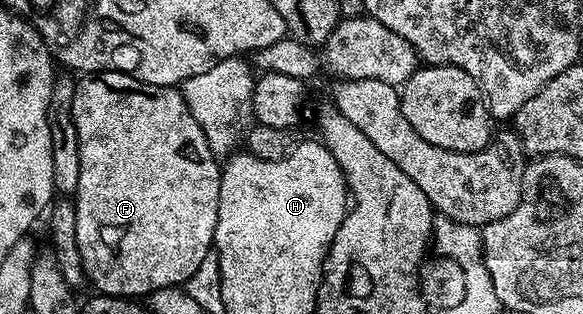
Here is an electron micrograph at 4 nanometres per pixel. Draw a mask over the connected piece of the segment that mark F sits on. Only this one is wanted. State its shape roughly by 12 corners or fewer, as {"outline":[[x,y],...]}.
{"outline":[[85,74],[78,246],[101,294],[184,285],[222,165],[180,91]]}

